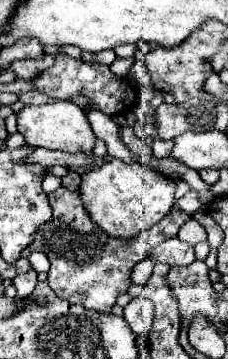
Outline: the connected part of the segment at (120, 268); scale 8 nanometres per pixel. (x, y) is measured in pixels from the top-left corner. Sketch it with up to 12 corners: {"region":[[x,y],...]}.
{"region":[[49,194],[53,220],[31,250],[51,260],[49,288],[111,312],[135,264],[191,218],[173,206],[137,238],[91,222],[79,194]]}

